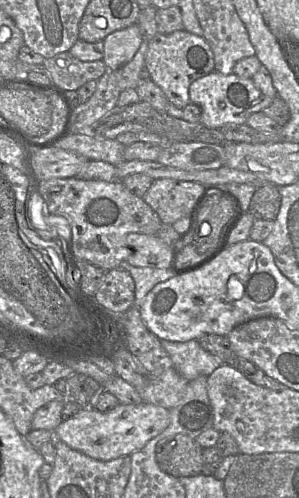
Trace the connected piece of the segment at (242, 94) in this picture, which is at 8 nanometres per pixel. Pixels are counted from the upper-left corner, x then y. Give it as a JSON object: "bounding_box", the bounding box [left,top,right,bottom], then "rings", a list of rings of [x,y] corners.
{"bounding_box":[189,71,274,129],"rings":[[[213,71],[190,84],[189,99],[190,103],[198,105],[201,109],[200,123],[208,128],[219,129],[226,125],[245,124],[251,114],[262,112],[274,98],[257,89],[252,79],[242,78],[233,73],[222,75]]]}

